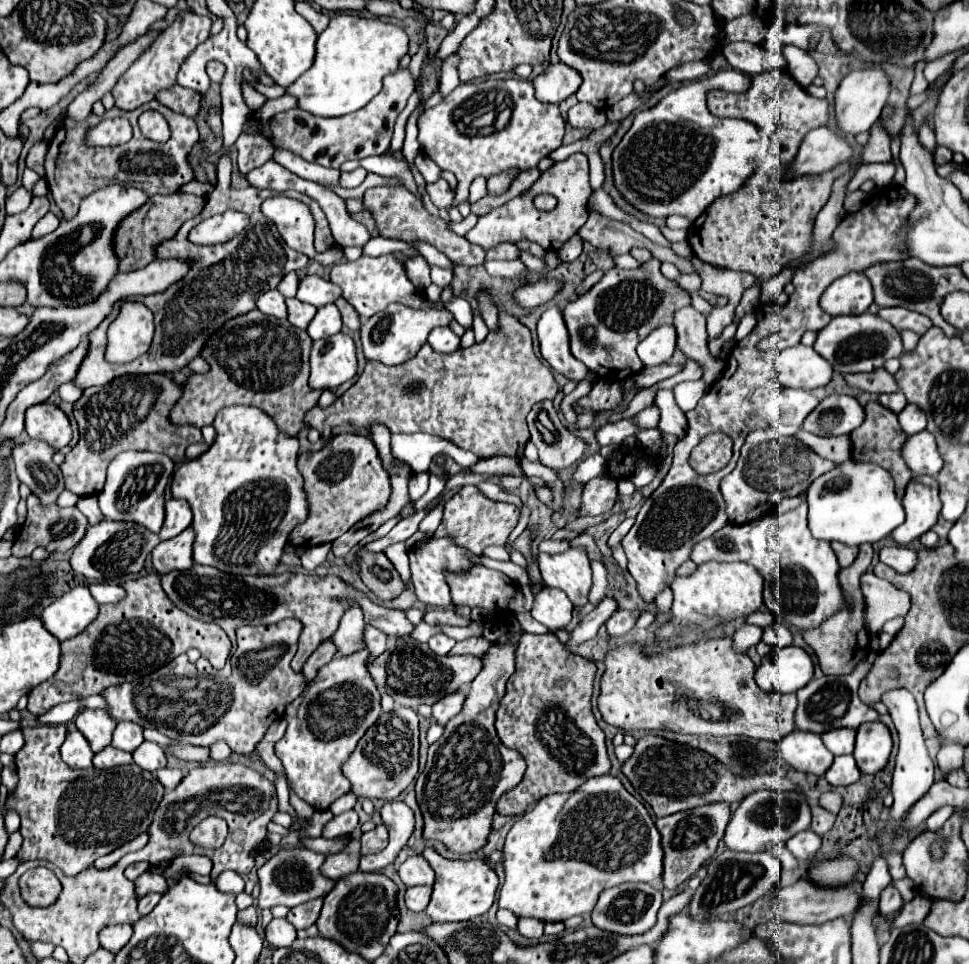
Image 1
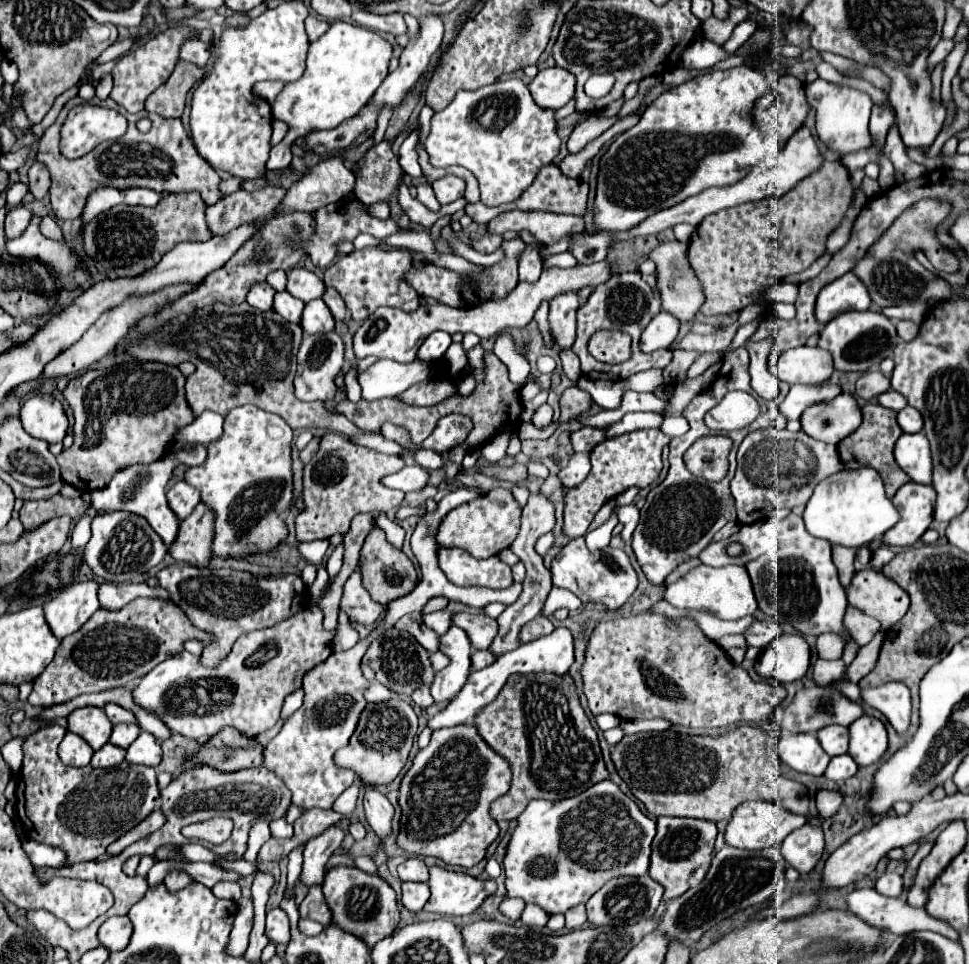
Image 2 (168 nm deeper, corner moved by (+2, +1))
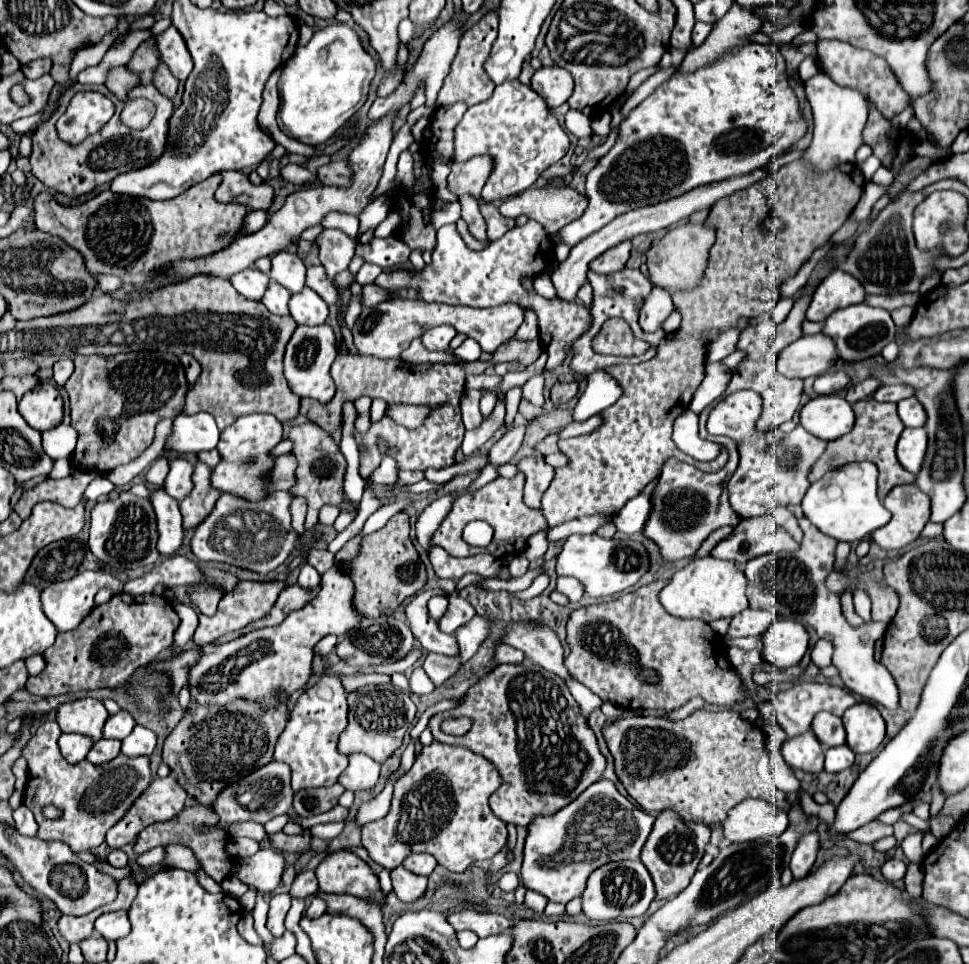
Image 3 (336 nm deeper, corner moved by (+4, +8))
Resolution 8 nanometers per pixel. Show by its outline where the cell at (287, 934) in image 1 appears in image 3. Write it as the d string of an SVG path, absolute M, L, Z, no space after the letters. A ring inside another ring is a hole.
M276 894L270 900L270 910L268 910L268 930L272 932L272 936L282 936L286 932L284 928L284 918L286 912L290 910L290 896L288 894Z

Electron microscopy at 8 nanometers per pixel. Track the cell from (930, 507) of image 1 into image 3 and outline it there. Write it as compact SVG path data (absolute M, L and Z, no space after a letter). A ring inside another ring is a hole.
M902 484L894 488L884 506L892 512L892 520L872 532L872 540L884 550L900 550L914 542L924 524L930 520L930 498L916 484Z

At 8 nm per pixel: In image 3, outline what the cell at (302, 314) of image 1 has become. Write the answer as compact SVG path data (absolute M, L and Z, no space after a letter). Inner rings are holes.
M270 282L262 302L272 314L290 314L290 308L288 308L290 296L292 294L286 288L282 288L278 282Z

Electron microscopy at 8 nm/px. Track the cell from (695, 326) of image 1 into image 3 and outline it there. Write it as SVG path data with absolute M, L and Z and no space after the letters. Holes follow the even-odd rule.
M680 224L668 230L660 242L656 242L648 252L648 272L650 282L658 288L666 288L672 292L696 288L702 280L702 270L708 264L708 250L714 244L714 230L706 228L704 224Z

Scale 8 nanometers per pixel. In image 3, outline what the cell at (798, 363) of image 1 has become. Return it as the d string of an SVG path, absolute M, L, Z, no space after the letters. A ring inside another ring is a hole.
M802 336L780 352L778 370L788 378L816 378L824 374L836 358L836 346L830 336Z

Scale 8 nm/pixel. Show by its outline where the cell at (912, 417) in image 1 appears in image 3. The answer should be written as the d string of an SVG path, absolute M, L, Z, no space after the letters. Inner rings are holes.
M906 398L898 402L898 416L908 428L920 428L926 422L926 412L916 398Z

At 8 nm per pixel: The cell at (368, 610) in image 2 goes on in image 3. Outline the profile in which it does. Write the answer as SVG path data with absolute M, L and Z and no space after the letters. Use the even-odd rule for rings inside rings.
M330 568L322 576L322 590L304 608L290 612L282 624L270 628L258 628L226 644L196 646L200 656L188 672L188 690L196 704L226 706L234 700L250 700L264 708L276 708L280 704L278 690L292 694L300 690L308 676L314 658L314 646L326 636L344 636L362 622L362 614L354 608L354 584L338 568ZM258 650L258 654L256 654ZM226 690L226 696L218 696Z

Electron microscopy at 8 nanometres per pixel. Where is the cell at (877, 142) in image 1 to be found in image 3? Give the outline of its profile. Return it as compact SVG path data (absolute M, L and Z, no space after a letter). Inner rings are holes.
M822 40L822 42L818 42L818 64L836 84L842 84L842 86L856 88L856 90L864 92L868 96L868 100L874 106L878 106L878 112L888 120L892 116L900 114L910 102L908 96L904 94L904 90L898 86L896 78L892 76L892 70L886 64L886 60L878 58L876 54L872 54L868 50L858 50L858 48L854 48L846 42Z

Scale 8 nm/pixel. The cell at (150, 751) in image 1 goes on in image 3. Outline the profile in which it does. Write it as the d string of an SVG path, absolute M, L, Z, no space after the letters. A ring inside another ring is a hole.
M136 724L134 730L122 740L122 754L126 756L152 756L154 748L156 748L156 734L140 724Z

